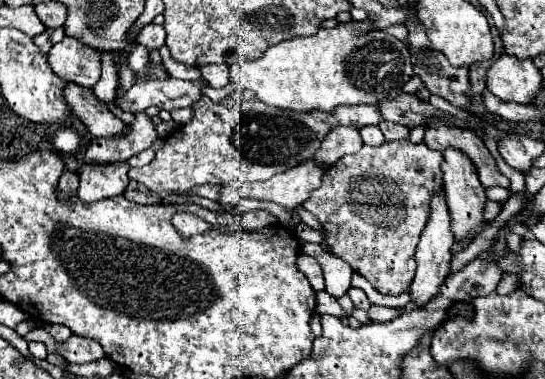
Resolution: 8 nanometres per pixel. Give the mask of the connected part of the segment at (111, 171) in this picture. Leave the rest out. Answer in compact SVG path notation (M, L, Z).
M127 162L83 164L77 172L79 198L89 204L89 202L97 202L97 200L105 200L105 198L123 194L129 184L127 170L129 170Z

